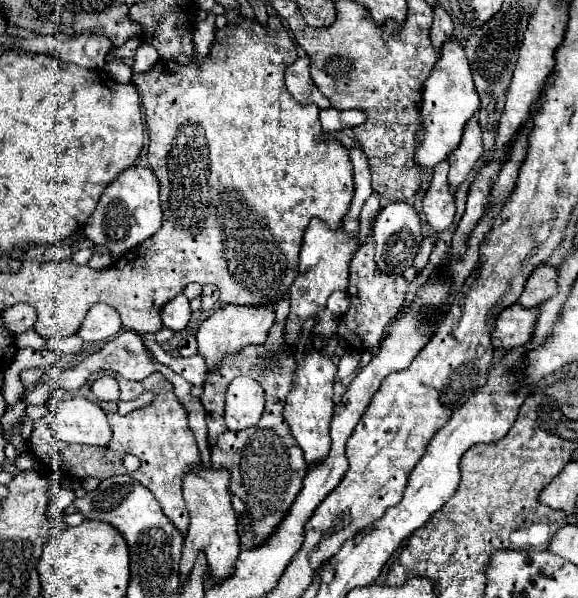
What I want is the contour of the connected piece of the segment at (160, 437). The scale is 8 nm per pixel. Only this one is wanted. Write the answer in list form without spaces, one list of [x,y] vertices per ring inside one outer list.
[[[154,372],[142,380],[142,382],[130,381],[118,374],[114,374],[120,384],[120,400],[132,400],[144,390],[154,390],[156,398],[150,406],[132,410],[126,416],[118,414],[118,402],[102,402],[98,404],[108,414],[108,420],[112,424],[112,440],[106,446],[78,446],[70,448],[66,452],[66,468],[74,478],[110,478],[116,474],[126,474],[122,460],[126,454],[136,454],[140,458],[140,468],[132,474],[142,486],[150,488],[156,500],[160,502],[164,514],[174,522],[174,526],[180,532],[186,532],[188,528],[188,508],[182,498],[182,478],[184,474],[200,464],[200,452],[194,440],[192,430],[188,428],[188,412],[182,406],[182,402],[176,398],[172,384],[159,373]]]

